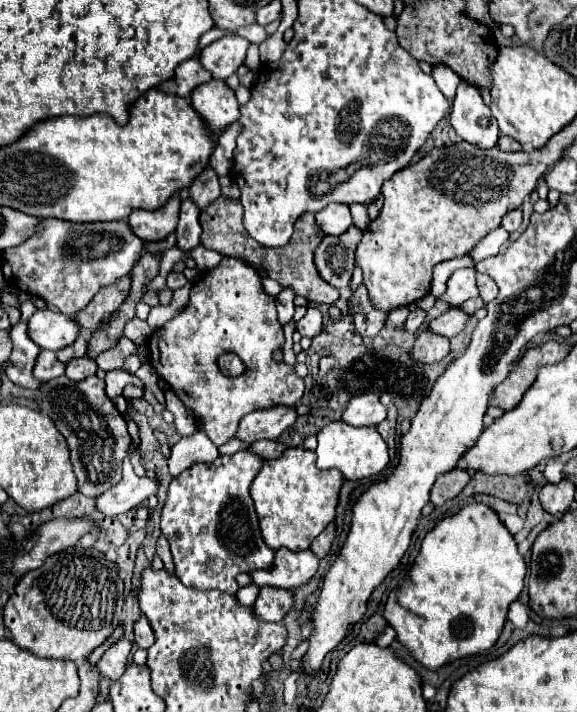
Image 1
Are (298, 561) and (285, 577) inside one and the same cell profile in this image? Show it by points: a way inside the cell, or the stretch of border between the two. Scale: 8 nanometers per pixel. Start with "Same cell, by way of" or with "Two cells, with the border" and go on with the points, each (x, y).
Same cell, by way of (282, 560)

